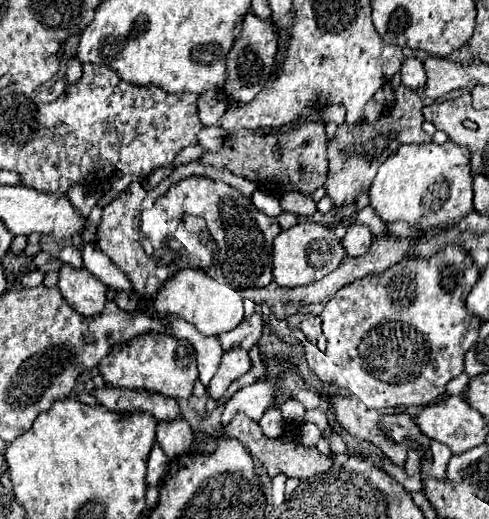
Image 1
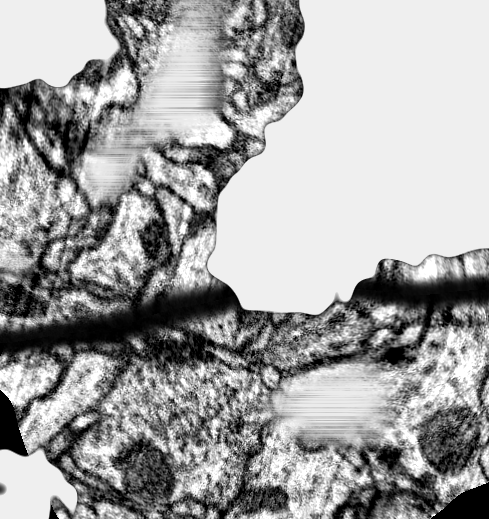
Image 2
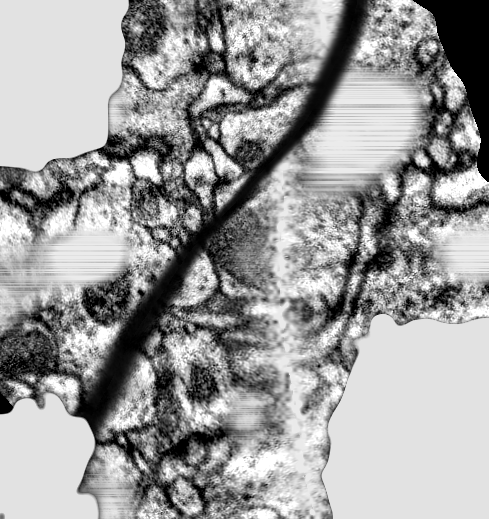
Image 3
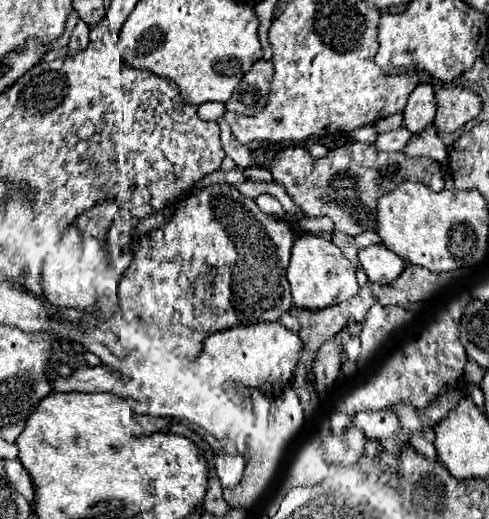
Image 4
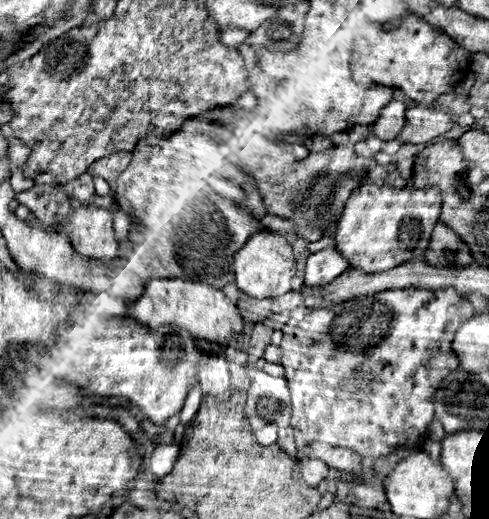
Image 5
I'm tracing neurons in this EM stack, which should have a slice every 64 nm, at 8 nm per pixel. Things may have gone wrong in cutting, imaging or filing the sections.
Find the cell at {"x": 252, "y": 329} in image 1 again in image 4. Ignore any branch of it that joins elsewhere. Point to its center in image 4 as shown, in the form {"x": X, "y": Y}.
{"x": 328, "y": 365}

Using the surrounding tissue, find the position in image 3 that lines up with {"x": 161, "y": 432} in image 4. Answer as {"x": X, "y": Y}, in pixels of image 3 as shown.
{"x": 272, "y": 85}

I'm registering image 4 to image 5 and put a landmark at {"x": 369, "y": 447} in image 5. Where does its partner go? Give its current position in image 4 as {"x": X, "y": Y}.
{"x": 411, "y": 403}

